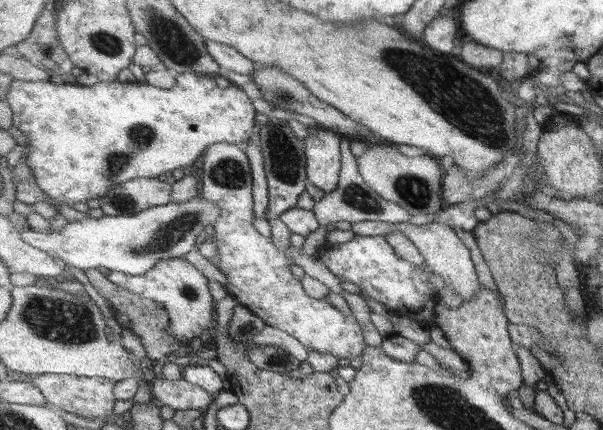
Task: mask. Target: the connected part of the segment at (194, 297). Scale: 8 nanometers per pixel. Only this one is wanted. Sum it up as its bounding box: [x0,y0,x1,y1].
[107,257,214,343]

